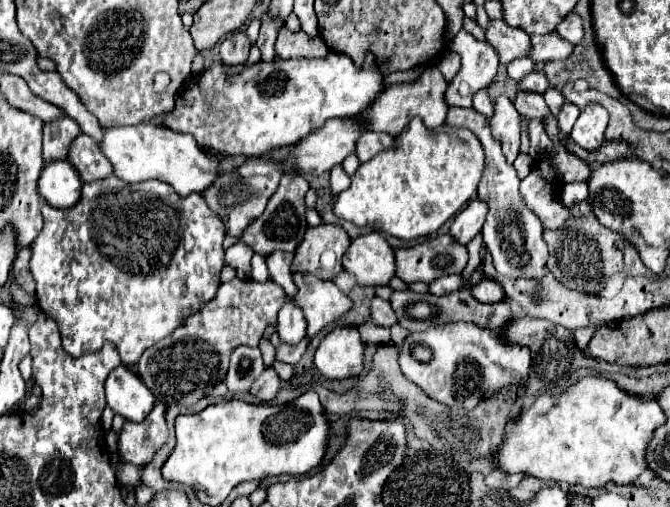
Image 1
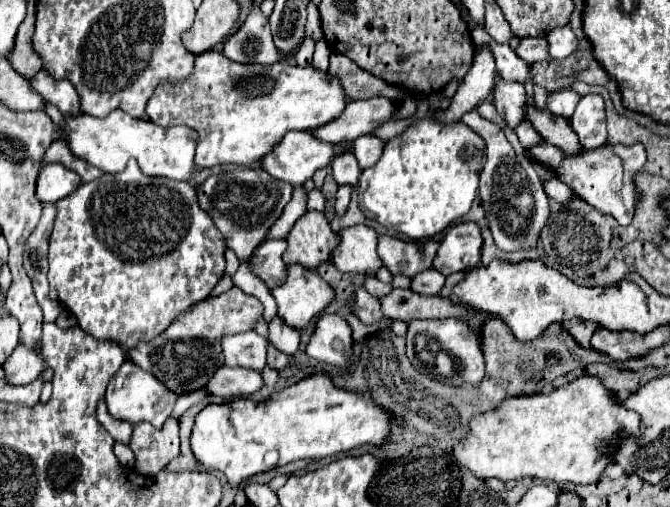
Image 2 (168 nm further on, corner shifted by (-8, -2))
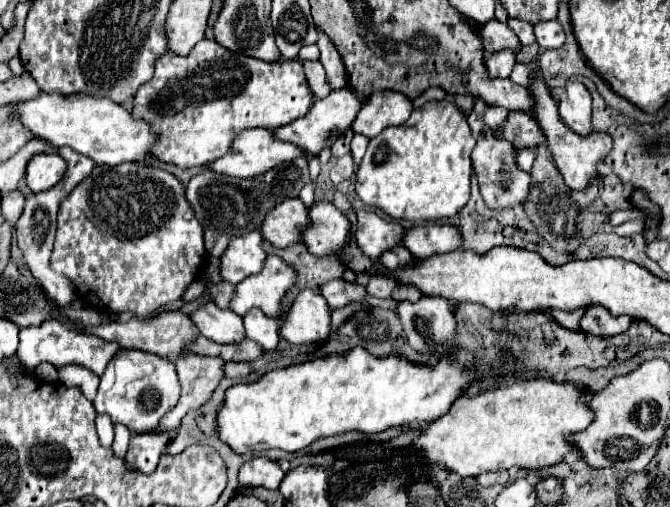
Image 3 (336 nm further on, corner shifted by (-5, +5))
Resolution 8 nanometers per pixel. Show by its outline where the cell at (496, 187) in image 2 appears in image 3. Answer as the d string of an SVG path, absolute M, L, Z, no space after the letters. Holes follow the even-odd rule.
M472 111L468 115L468 123L472 129L472 135L476 137L476 147L472 151L472 167L478 177L478 185L482 191L482 197L490 209L502 209L502 207L518 207L526 201L526 195L530 191L530 175L520 171L514 159L514 145L504 139L496 139L492 135L492 129L484 125L482 115Z

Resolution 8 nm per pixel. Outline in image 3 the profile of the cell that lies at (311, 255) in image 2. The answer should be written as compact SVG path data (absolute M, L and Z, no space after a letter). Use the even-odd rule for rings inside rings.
M298 197L282 201L266 219L262 221L260 233L274 247L288 247L300 239L300 229L308 223L308 209Z

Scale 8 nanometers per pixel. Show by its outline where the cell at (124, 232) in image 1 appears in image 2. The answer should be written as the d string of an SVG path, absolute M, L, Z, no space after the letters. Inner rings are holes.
M129 162L129 168L125 168L123 172L103 174L101 178L89 184L81 184L73 194L69 194L69 198L63 198L61 202L57 202L55 228L51 234L51 248L49 248L47 278L49 278L49 286L59 294L61 306L75 316L79 328L83 328L89 336L97 340L109 340L123 346L125 350L133 350L137 342L151 342L153 338L157 338L157 334L163 334L165 328L169 328L169 324L177 318L177 314L209 298L209 294L213 292L213 288L225 274L225 256L223 256L225 248L227 248L225 240L221 238L221 232L213 226L213 220L205 216L203 210L199 210L197 188L193 188L189 182L175 182L175 180L167 180L159 176L145 176L139 172L139 166L135 162Z

